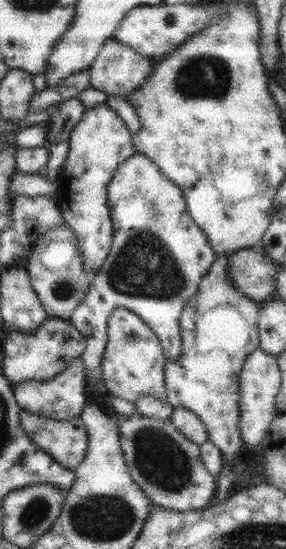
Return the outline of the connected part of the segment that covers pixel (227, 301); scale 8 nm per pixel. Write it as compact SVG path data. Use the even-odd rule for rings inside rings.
M223 252L216 256L209 271L199 283L199 292L183 308L180 317L181 348L183 353L177 361L165 363L165 388L168 403L173 408L181 407L192 411L204 424L208 441L213 442L223 454L223 468L235 468L242 461L246 444L239 434L239 374L243 369L245 358L259 348L258 313L260 305L247 295L240 293L229 276L229 253Z

